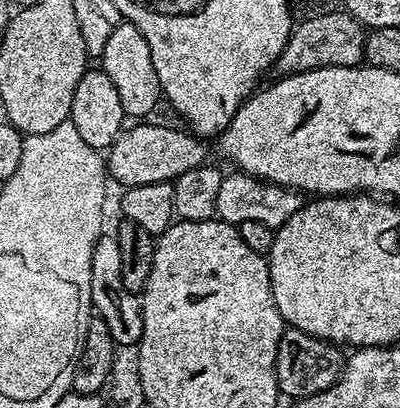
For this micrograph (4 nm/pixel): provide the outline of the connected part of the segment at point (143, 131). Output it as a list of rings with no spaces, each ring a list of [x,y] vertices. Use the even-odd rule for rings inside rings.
[[[131,124],[122,134],[115,138],[115,143],[109,147],[105,154],[107,173],[119,186],[140,186],[141,184],[157,184],[158,182],[174,183],[189,168],[197,168],[208,161],[207,150],[203,147],[204,139],[196,136],[186,129],[174,130],[171,126],[143,126],[147,124]]]

